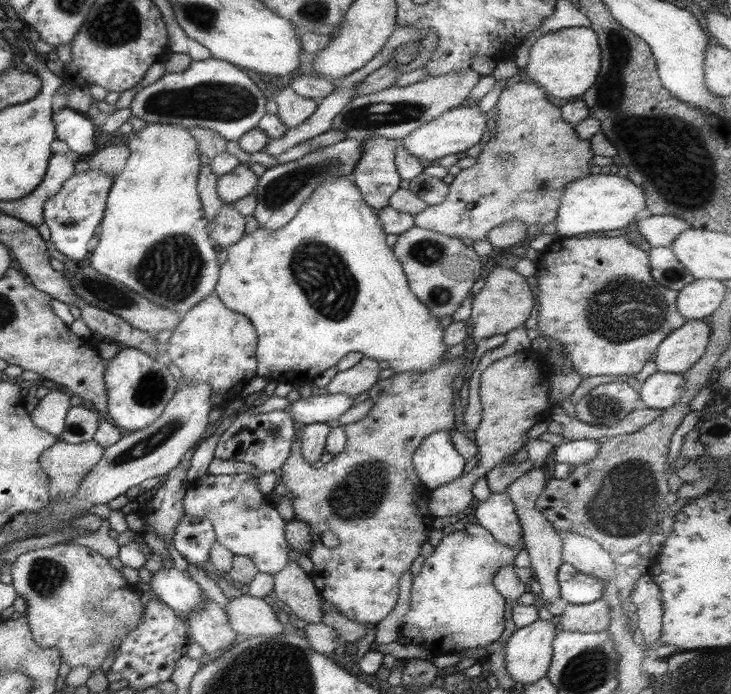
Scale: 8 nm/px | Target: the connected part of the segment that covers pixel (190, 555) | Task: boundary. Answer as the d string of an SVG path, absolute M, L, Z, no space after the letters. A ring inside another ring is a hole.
M183 515L174 531L173 548L185 562L199 565L208 559L211 544L216 541L211 524L205 518Z

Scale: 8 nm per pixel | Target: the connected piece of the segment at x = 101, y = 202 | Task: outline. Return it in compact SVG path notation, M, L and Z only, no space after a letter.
M86 169L71 175L64 184L61 184L57 194L45 201L43 222L47 224L47 230L50 232L49 240L57 252L67 257L69 263L74 264L88 254L87 242L91 240L95 229L100 225L111 185L109 175L101 173L99 169Z

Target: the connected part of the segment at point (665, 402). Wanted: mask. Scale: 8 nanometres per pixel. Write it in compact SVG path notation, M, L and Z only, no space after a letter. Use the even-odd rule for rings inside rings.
M655 371L649 375L639 390L639 402L645 403L647 409L663 410L676 405L684 392L685 378L682 375Z

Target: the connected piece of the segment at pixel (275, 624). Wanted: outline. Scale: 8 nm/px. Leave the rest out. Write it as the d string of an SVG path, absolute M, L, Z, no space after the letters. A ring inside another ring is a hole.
M235 592L226 604L225 615L233 632L246 638L275 636L283 630L269 604L255 596Z

